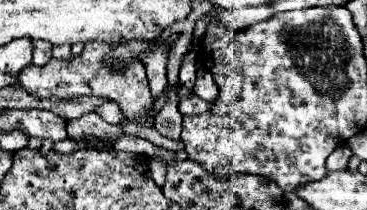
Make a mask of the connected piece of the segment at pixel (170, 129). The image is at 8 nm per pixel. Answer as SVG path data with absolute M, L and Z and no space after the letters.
M173 88L169 92L167 102L162 110L157 114L154 127L163 136L179 140L182 131L182 118L183 115L178 110L179 98L175 94L177 88Z

